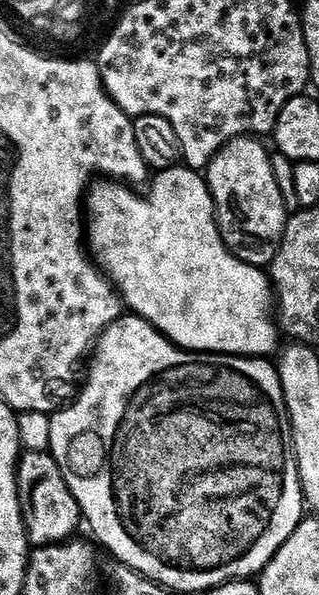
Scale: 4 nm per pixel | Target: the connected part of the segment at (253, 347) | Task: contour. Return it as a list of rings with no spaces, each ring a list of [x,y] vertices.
[[[183,164],[156,173],[154,178],[147,198],[115,180],[108,181],[108,186],[90,187],[85,214],[89,219],[89,246],[93,254],[95,249],[98,269],[113,283],[126,309],[128,306],[140,314],[146,325],[155,327],[181,350],[240,358],[274,355],[281,346],[281,331],[272,311],[267,311],[273,306],[273,283],[260,267],[245,264],[224,244],[219,232],[217,198],[207,187],[208,179]]]

